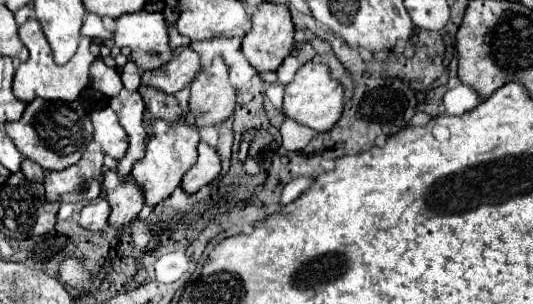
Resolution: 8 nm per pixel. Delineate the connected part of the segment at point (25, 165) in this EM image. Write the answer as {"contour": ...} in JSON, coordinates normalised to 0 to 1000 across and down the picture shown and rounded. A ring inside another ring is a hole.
{"contour":[[[45,523],[45,530],[41,530],[41,569],[45,569],[53,589],[71,595],[71,602],[79,602],[79,589],[83,589],[83,556],[79,556],[75,543],[68,543],[64,530],[56,530],[56,523]]]}

